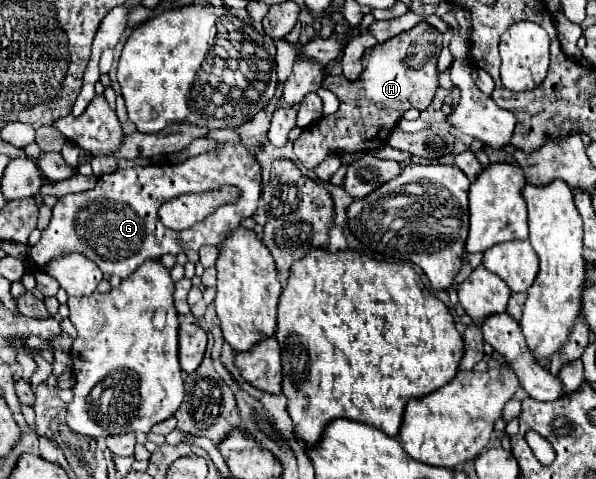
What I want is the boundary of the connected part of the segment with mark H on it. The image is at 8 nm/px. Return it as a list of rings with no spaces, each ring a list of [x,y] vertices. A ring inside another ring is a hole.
[[[418,23],[410,31],[368,49],[364,53],[364,71],[358,81],[348,83],[342,75],[328,75],[322,87],[338,97],[340,107],[334,115],[326,115],[306,127],[294,141],[294,153],[302,165],[314,169],[328,155],[368,153],[386,145],[390,133],[410,107],[424,111],[432,103],[438,89],[436,59],[440,51],[442,33],[428,23]]]

